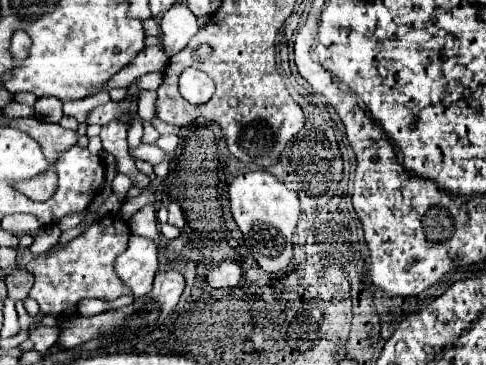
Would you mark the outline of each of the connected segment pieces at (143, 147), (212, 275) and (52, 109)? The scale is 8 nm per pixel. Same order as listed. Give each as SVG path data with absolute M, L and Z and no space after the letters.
M139 144L139 148L131 156L157 166L157 164L161 164L167 158L167 152L161 150L159 146L155 146L155 144Z
M233 260L221 262L221 266L213 268L207 274L207 282L213 288L231 288L231 286L237 286L239 280L241 280L241 268Z
M39 98L35 102L35 118L41 122L59 122L63 118L61 100L57 98Z

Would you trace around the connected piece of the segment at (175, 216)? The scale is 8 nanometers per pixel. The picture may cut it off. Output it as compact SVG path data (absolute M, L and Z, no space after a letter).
M171 202L169 204L169 224L177 226L177 228L183 228L183 224L185 224L183 212L181 212L181 208L179 208L177 202Z

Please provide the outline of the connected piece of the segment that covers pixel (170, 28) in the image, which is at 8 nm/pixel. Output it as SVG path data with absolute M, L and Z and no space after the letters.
M185 4L171 6L161 16L159 26L161 26L161 32L163 32L161 44L163 44L163 50L169 58L175 56L177 52L181 52L199 30L193 12Z

